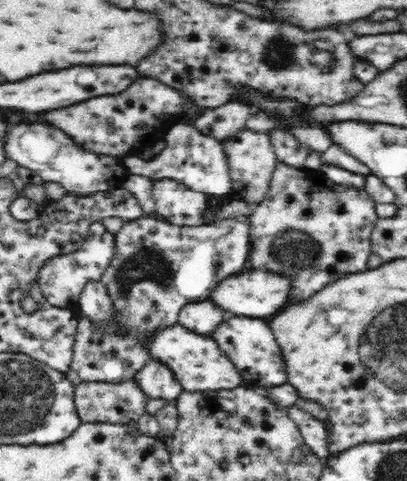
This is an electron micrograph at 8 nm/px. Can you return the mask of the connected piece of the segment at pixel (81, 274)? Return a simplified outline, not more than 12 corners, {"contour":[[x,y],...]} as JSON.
{"contour":[[98,219],[80,249],[39,266],[52,306],[70,309],[115,257],[116,235]]}

